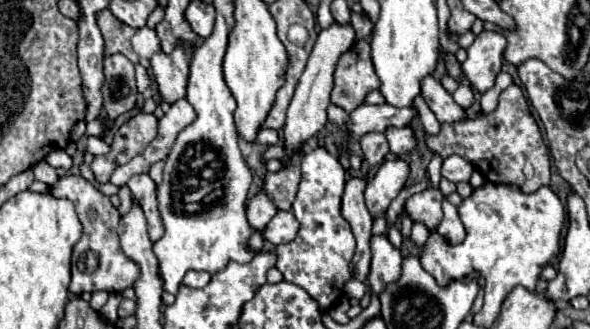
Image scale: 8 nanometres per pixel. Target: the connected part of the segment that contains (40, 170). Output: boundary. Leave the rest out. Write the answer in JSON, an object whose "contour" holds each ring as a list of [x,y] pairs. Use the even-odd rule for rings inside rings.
{"contour":[[[41,161],[41,163],[37,163],[35,167],[33,167],[33,173],[35,173],[35,179],[37,181],[43,181],[45,185],[53,185],[59,177],[57,177],[57,171],[51,167],[51,165],[47,165],[45,161]]]}

